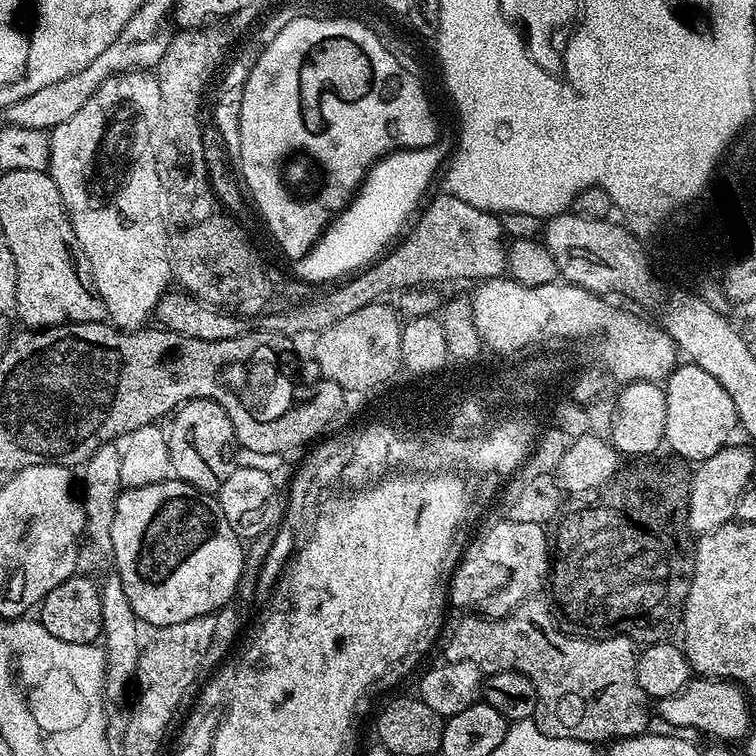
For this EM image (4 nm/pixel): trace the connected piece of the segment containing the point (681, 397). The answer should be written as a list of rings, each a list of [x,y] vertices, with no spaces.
[[[684,362],[681,363],[666,381],[664,388],[666,394],[666,430],[664,438],[666,444],[672,448],[673,452],[683,459],[689,461],[706,461],[719,448],[725,447],[732,436],[732,431],[737,431],[738,421],[736,419],[736,407],[718,386],[706,370],[698,366]]]

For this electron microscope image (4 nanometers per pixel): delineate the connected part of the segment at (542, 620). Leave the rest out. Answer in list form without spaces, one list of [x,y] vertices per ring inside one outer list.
[[[529,598],[523,604],[519,604],[513,608],[508,615],[498,615],[495,618],[489,618],[487,615],[481,614],[464,614],[460,621],[456,624],[456,629],[452,632],[452,637],[448,640],[448,660],[469,660],[479,666],[481,673],[491,674],[494,672],[521,672],[526,678],[530,678],[530,682],[536,688],[538,697],[538,708],[542,715],[539,717],[538,723],[543,732],[548,736],[562,736],[567,734],[571,740],[587,740],[589,742],[597,742],[596,740],[608,740],[607,742],[615,742],[630,736],[642,736],[649,731],[648,728],[648,704],[649,697],[645,695],[639,680],[636,677],[636,660],[637,649],[634,647],[633,641],[629,640],[608,640],[608,644],[576,644],[576,639],[567,631],[564,632],[560,628],[556,628],[556,624],[552,621],[553,609],[540,601],[540,598]]]

